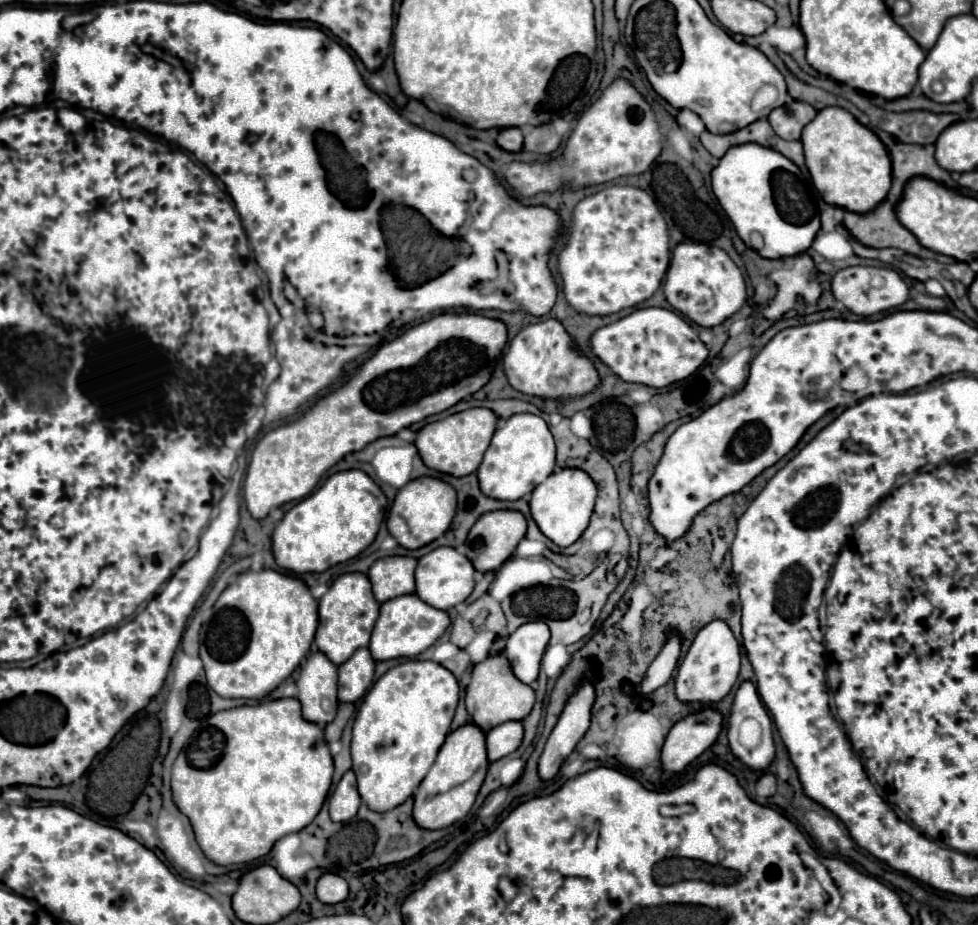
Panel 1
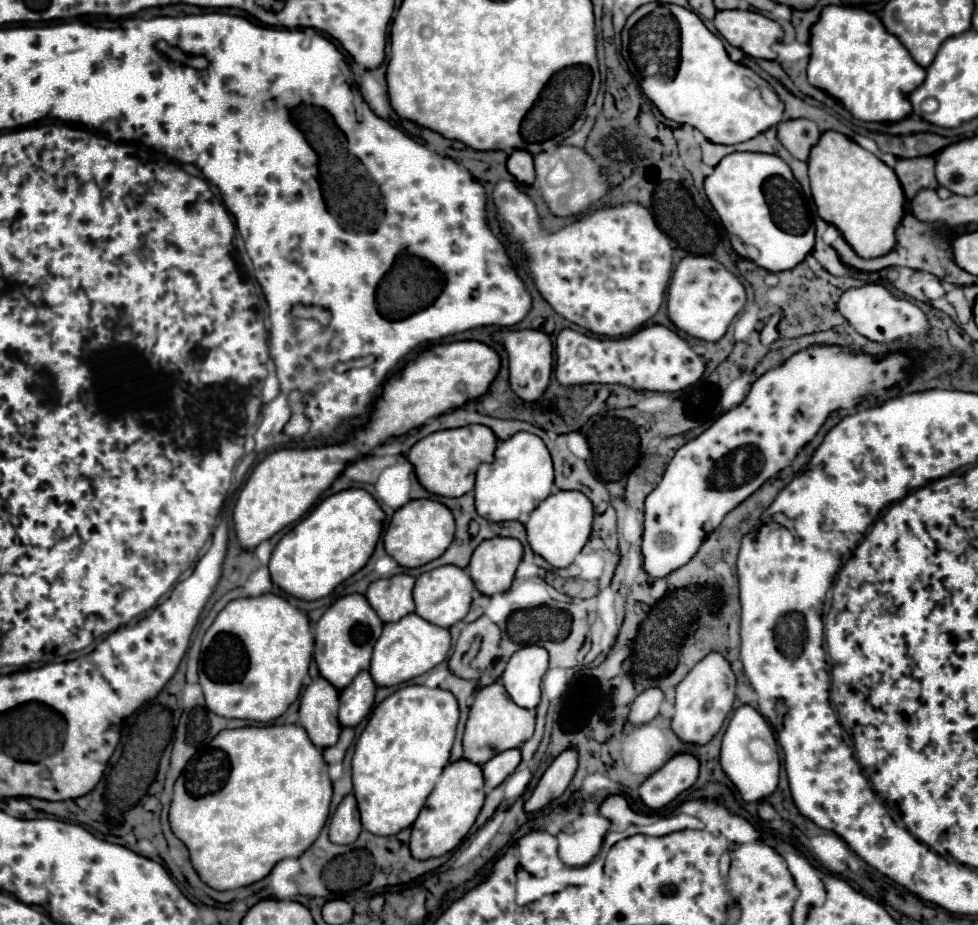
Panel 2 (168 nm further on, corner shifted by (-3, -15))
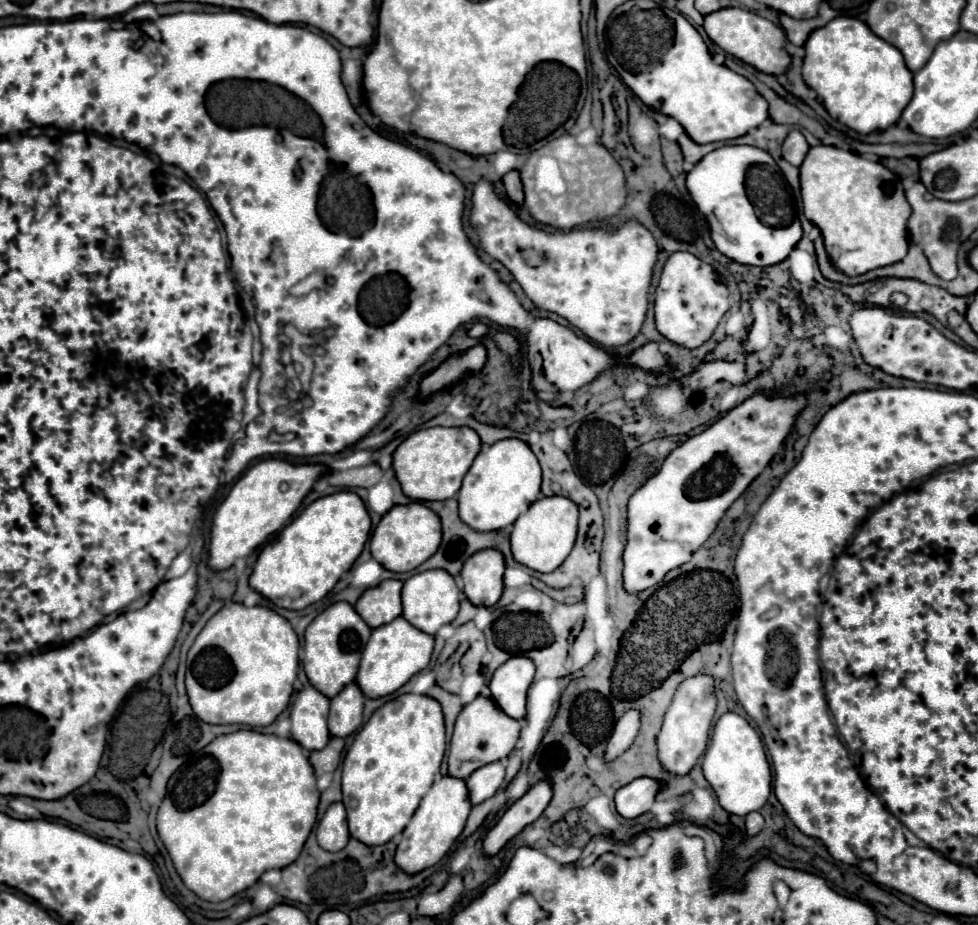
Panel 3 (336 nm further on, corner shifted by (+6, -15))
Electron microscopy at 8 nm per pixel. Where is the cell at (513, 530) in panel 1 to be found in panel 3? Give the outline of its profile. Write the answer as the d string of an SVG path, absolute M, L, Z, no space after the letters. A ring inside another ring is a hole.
M498 548L474 552L462 568L464 594L476 606L494 606L502 594L504 556Z

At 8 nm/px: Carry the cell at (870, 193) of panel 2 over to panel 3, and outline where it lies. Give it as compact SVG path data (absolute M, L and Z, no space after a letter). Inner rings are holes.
M818 144L800 166L804 216L822 232L828 256L848 276L894 264L908 250L906 220L910 216L900 178L881 161L870 161L852 150Z

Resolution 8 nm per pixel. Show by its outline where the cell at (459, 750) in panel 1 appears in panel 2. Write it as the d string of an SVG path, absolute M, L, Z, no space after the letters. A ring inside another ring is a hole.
M457 760L443 768L439 784L429 794L419 818L411 826L411 852L417 860L429 860L435 856L443 856L459 846L459 842L469 834L481 806L485 802L485 786L483 772L477 764L469 760Z

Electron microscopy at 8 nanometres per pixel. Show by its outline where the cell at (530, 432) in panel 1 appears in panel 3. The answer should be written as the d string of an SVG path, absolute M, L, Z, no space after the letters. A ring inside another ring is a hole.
M506 438L492 446L484 446L464 476L462 488L458 492L460 518L466 524L472 524L472 528L480 528L480 532L512 526L516 518L526 512L534 500L538 500L540 482L542 470L538 458L526 442L518 438Z

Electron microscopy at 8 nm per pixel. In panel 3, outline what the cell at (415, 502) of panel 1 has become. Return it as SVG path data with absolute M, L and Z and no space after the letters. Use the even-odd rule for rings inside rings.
M410 502L404 506L394 506L382 516L380 524L374 528L374 534L370 538L370 552L374 560L378 560L384 568L392 572L410 572L436 552L440 540L442 532L440 518L436 516L436 512L424 506L422 502Z

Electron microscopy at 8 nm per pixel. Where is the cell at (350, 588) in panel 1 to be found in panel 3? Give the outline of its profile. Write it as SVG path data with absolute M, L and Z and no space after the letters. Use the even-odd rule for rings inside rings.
M336 602L318 614L306 628L304 634L304 672L314 688L320 688L324 696L332 698L344 684L350 684L356 678L360 654L370 638L370 626L360 618L348 602Z

